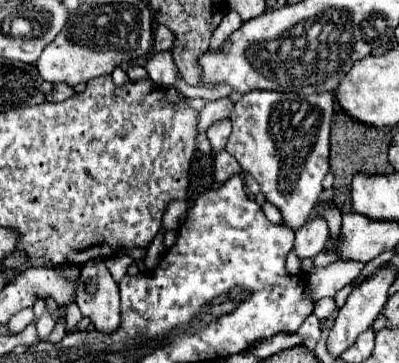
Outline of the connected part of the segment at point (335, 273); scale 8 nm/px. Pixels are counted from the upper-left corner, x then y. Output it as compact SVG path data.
M342 260L326 268L314 268L306 274L306 292L314 302L326 296L336 296L336 292L342 290L346 284L354 282L364 268L366 268L364 262L342 262Z

